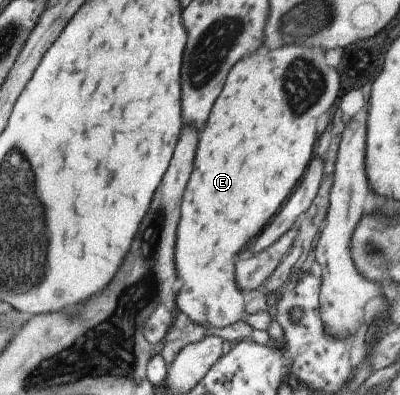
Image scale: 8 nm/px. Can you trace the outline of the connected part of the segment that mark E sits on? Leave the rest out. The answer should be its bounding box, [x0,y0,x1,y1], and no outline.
[171,44,341,328]

